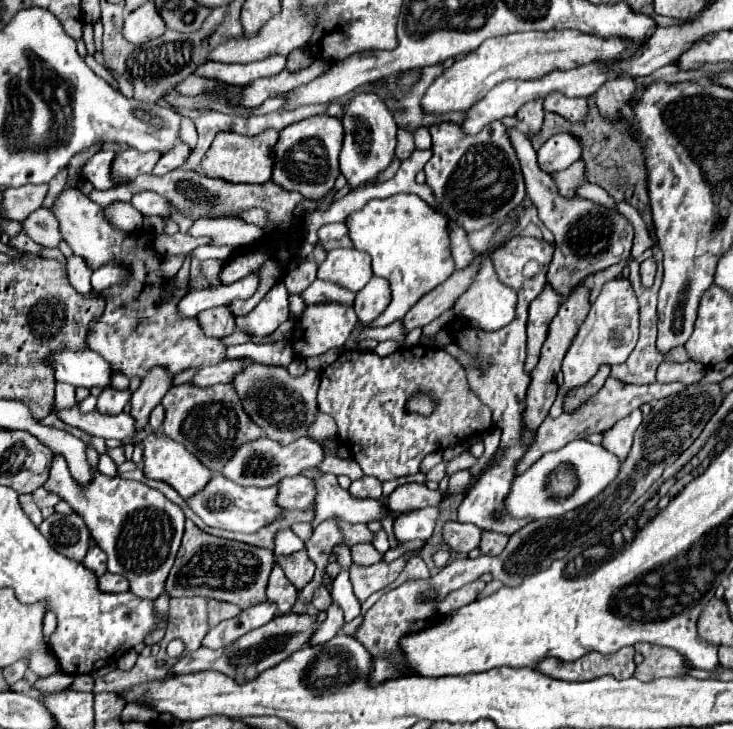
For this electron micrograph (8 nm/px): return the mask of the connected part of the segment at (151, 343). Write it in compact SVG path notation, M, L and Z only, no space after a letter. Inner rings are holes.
M68 188L56 198L54 216L60 220L64 240L76 256L86 260L90 270L98 270L108 262L116 262L126 270L126 284L114 284L100 292L106 306L102 316L88 328L88 348L100 352L110 362L112 374L122 372L126 378L138 376L144 380L156 366L178 374L188 368L198 370L226 360L226 346L218 338L206 336L196 316L186 318L178 314L178 302L190 292L190 280L186 288L174 288L174 278L162 276L162 256L154 248L154 236L146 246L140 246L142 230L138 234L118 230L108 222L104 210L92 204L78 188Z

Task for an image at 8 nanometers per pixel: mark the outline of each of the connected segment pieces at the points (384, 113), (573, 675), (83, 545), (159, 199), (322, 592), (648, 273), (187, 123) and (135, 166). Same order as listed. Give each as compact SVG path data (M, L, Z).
M358 94L350 104L344 106L346 116L342 118L344 124L344 148L340 152L340 172L348 180L350 188L358 188L362 184L374 182L380 172L384 172L396 148L396 132L398 126L394 122L392 112L376 94Z
M622 648L612 656L602 656L600 652L590 652L572 664L560 664L560 660L544 660L538 670L550 678L582 682L600 676L614 676L616 680L630 678L634 674L634 648Z
M52 514L38 526L38 530L56 552L68 556L70 560L82 562L90 548L88 528L78 514Z
M140 192L132 198L132 206L144 216L170 216L170 202L156 192Z
M323 584L314 593L312 604L318 610L327 610L332 604L331 594Z
M654 258L644 260L644 262L640 264L640 276L642 276L644 284L652 284L654 274L656 274L656 260L654 260Z
M181 116L180 139L194 150L197 144L198 134L194 121L190 118Z
M128 148L123 152L118 152L114 162L112 162L112 180L116 184L128 182L134 176L140 174L150 174L152 168L156 166L156 162L160 160L158 152L138 152L136 149Z

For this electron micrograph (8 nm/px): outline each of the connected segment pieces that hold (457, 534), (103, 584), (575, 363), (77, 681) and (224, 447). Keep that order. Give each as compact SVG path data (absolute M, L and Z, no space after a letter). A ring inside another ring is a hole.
M446 522L443 527L444 541L457 553L467 554L474 548L480 548L482 530L474 524L460 524L460 522Z
M106 572L98 578L98 590L100 592L128 592L128 580L118 574Z
M616 278L606 282L600 296L591 307L588 318L584 320L576 334L576 340L572 342L568 354L564 356L562 362L564 384L558 388L558 396L550 408L552 418L558 418L564 412L564 398L570 390L586 384L602 364L608 366L622 364L638 342L638 300L628 278Z
M86 674L86 676L74 676L74 682L72 682L70 688L74 688L76 692L92 692L94 678L90 674Z
M190 384L172 386L162 398L162 406L166 408L162 432L180 442L212 472L220 472L242 444L258 440L264 434L264 430L256 428L240 408L232 384L216 384L212 388L192 388Z

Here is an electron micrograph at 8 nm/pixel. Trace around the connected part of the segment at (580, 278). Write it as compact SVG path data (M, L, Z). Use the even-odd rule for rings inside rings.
M516 128L510 130L510 140L512 140L516 156L522 164L526 192L528 192L530 200L534 202L534 206L538 208L540 220L554 234L556 250L554 250L554 258L548 268L548 282L562 298L568 298L570 292L578 284L582 284L590 274L596 274L600 270L610 268L612 264L628 260L632 240L634 240L634 228L614 208L606 208L606 206L600 206L592 200L584 200L578 196L574 196L574 198L562 196L558 192L558 186L554 184L554 180L538 168L536 150L532 148L530 140ZM600 214L602 214L602 218L600 218Z

